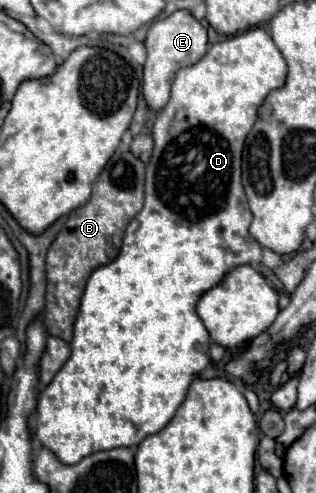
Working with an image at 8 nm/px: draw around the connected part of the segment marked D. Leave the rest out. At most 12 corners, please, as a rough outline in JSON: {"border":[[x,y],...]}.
{"border":[[261,26],[177,72],[145,204],[37,400],[63,464],[159,432],[201,294],[259,264],[241,184]]}

